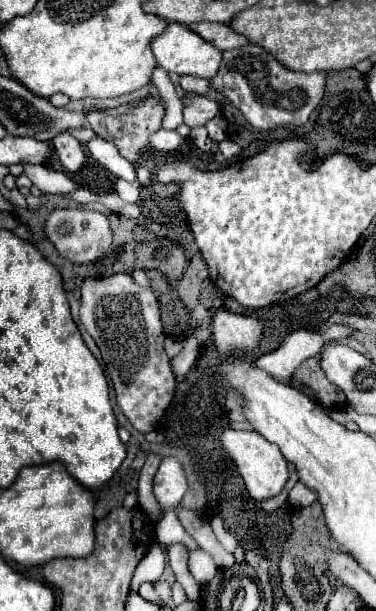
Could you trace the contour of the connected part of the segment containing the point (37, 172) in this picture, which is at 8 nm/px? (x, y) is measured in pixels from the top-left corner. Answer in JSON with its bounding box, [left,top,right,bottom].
[19,163,75,195]

